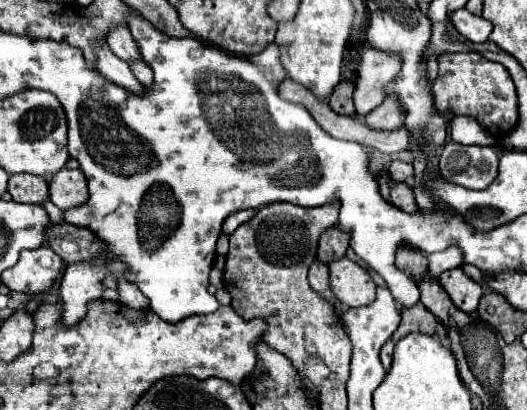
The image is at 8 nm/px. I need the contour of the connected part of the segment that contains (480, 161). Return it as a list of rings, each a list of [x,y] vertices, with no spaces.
[[[446,143],[440,153],[440,173],[466,189],[486,189],[498,175],[498,159],[494,147]]]

